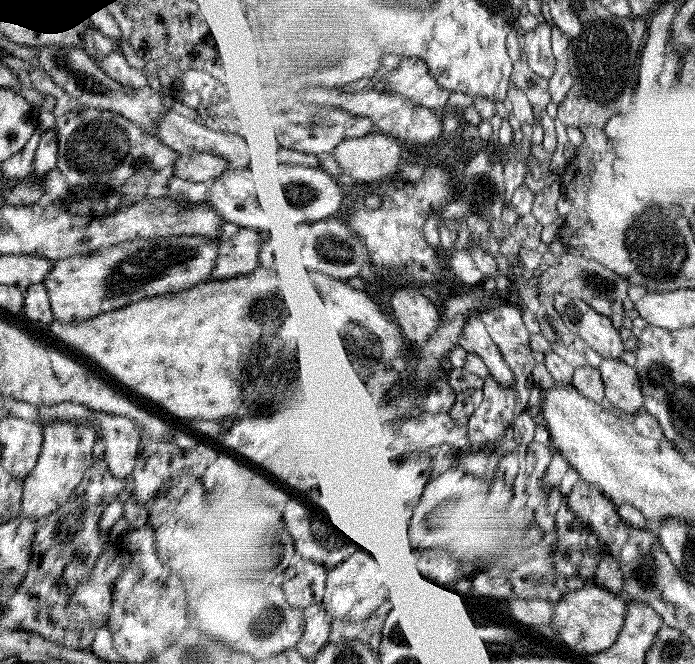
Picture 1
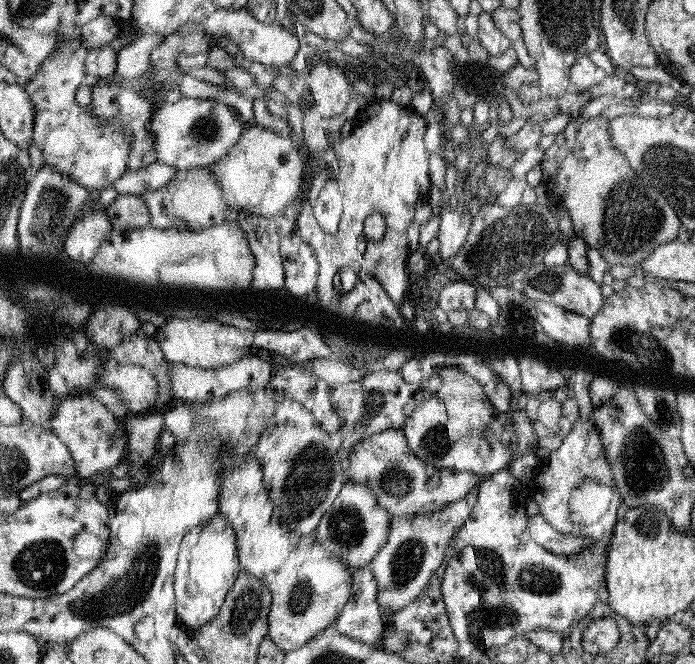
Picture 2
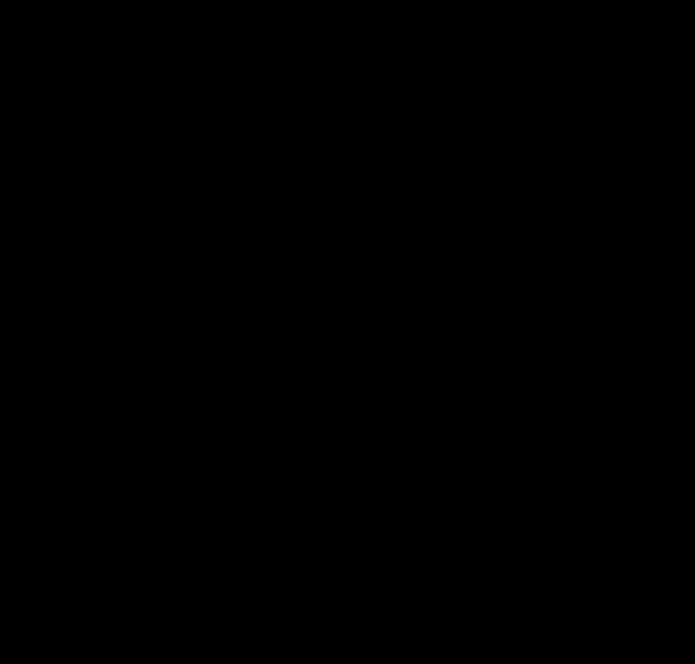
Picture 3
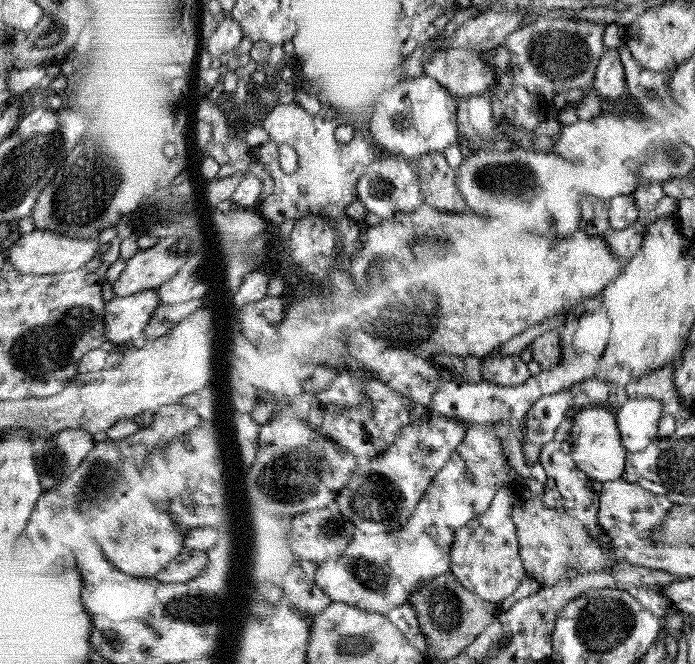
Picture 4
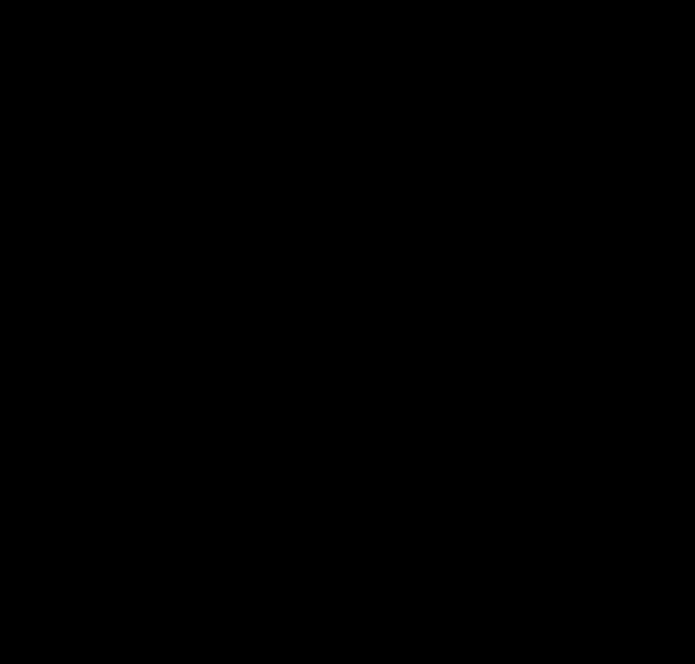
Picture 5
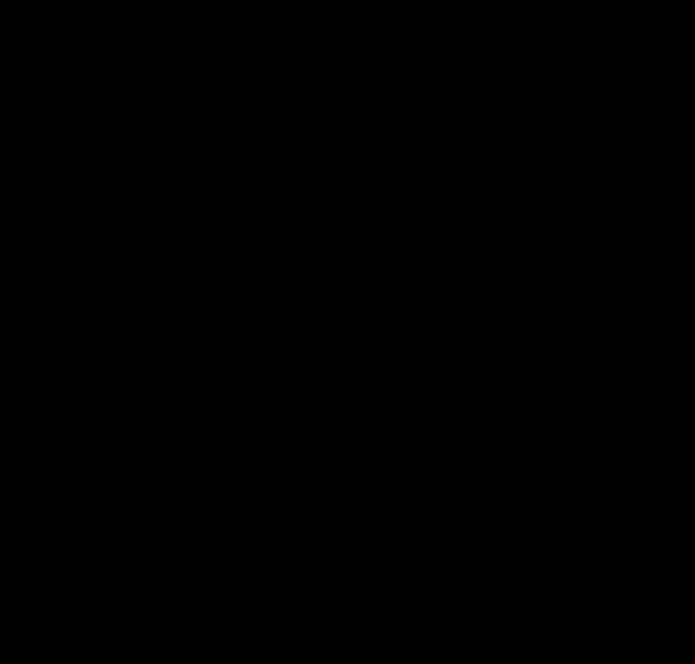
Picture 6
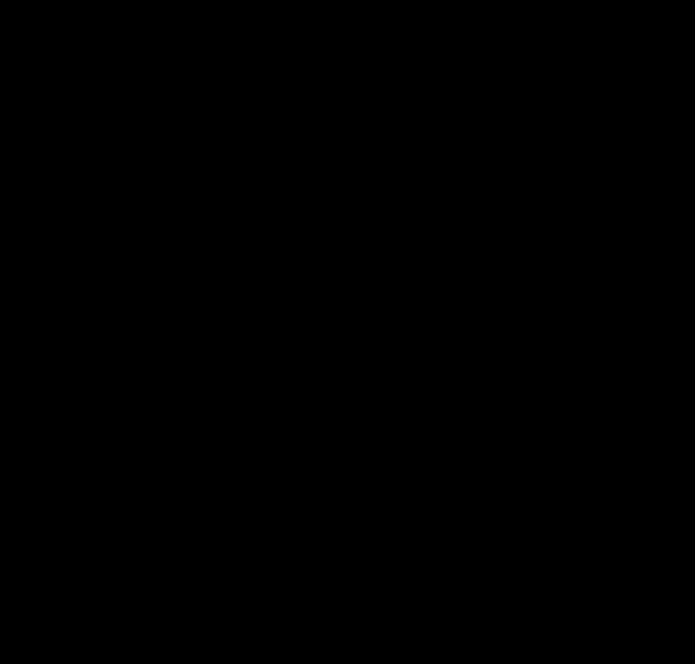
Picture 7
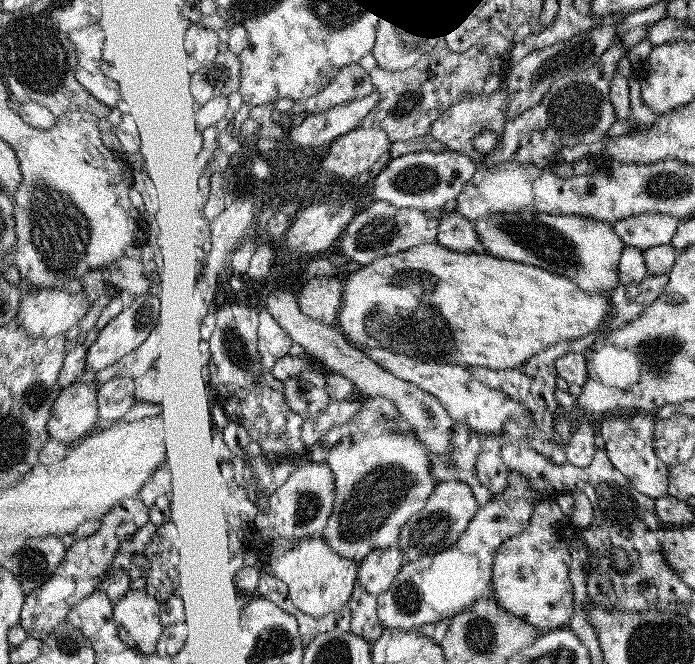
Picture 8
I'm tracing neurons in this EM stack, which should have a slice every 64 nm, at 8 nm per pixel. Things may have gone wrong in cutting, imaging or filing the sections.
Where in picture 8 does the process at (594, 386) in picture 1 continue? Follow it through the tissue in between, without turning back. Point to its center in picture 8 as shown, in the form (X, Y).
(115, 397)

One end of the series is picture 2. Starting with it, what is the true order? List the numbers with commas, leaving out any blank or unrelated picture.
2, 4, 1, 8

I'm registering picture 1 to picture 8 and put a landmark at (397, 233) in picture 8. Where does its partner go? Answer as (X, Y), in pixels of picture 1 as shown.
(314, 249)

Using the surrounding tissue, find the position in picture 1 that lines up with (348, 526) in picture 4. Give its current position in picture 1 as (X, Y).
(285, 575)

